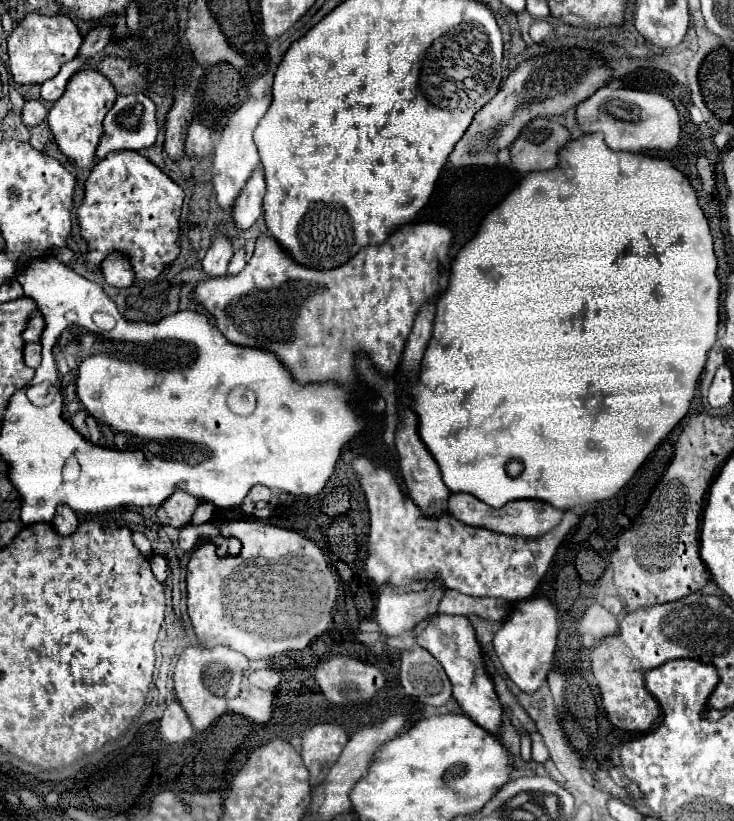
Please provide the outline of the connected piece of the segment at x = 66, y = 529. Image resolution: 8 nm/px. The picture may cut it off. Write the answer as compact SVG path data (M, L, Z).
M60 504L60 506L56 508L56 516L54 516L52 524L54 524L54 528L56 528L58 534L70 536L70 534L76 530L76 526L78 526L78 518L76 518L76 514L72 512L70 506Z

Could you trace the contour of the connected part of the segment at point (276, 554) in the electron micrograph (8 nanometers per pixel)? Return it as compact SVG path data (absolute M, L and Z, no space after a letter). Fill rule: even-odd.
M248 520L248 522L230 522L220 526L224 538L238 538L242 542L240 556L218 558L216 548L196 548L188 562L188 614L194 624L194 632L200 644L214 648L218 644L242 652L248 660L270 658L288 650L304 650L314 638L324 634L332 622L332 608L340 596L338 582L334 572L326 564L320 548L300 536L292 534L288 548L260 548L268 544L270 524Z

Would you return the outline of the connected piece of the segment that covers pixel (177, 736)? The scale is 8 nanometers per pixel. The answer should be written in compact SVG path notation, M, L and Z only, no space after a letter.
M170 702L166 706L164 716L160 720L160 734L162 734L162 740L166 740L168 744L182 744L190 740L190 736L194 734L194 728L184 708L178 702Z

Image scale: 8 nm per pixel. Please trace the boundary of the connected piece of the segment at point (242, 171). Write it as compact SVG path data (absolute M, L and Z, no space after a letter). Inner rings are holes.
M260 96L260 98L248 98L228 120L226 128L220 134L220 140L214 146L214 160L212 160L212 172L216 172L212 176L212 184L216 190L216 198L218 204L222 206L224 212L230 212L236 196L240 194L242 186L246 184L248 176L254 172L254 168L260 164L258 158L258 150L256 144L252 140L252 132L258 126L260 118L266 114L266 110L270 108L272 98L270 96Z

